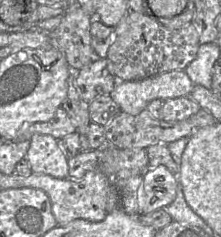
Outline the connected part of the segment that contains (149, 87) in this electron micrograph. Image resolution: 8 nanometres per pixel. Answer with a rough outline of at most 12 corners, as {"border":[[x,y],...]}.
{"border":[[184,70],[118,82],[110,96],[137,115],[150,101],[189,96]]}

